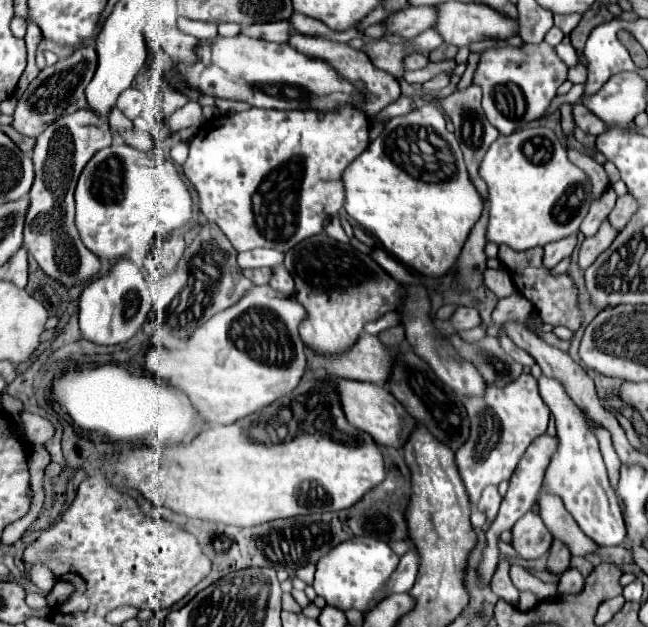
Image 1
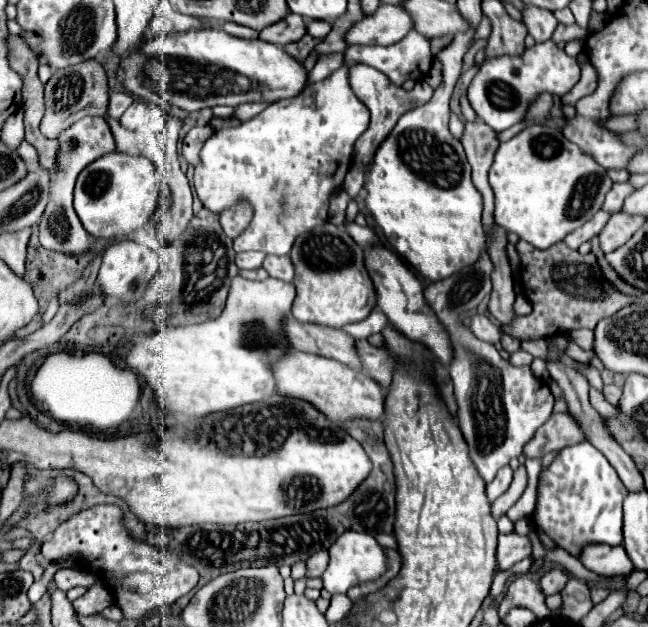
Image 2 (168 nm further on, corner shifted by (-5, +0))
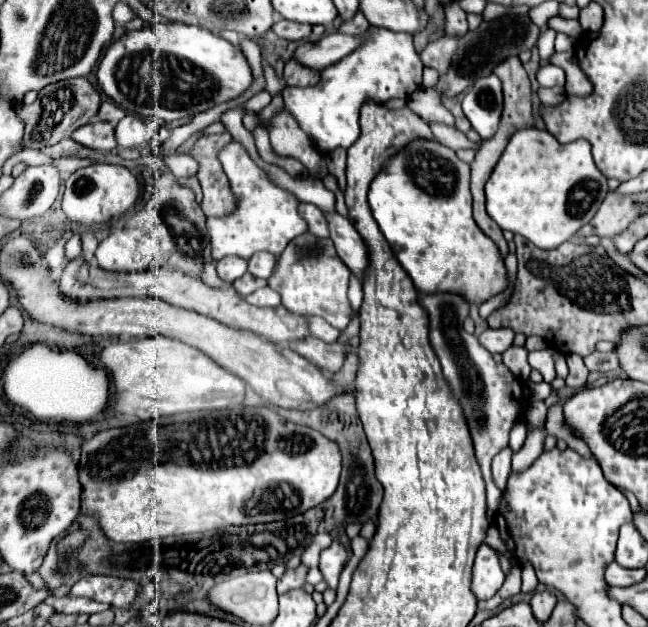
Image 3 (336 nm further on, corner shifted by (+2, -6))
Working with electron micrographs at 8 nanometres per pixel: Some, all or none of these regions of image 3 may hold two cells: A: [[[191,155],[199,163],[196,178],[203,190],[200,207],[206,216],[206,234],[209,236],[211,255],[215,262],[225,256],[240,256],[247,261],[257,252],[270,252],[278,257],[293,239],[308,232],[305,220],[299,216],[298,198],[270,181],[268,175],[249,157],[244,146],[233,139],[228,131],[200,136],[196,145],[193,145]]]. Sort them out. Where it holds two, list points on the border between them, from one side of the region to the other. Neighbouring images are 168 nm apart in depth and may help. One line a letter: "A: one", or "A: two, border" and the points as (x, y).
A: two, border (234, 139), (218, 154), (234, 198), (234, 207), (222, 215), (206, 217)

